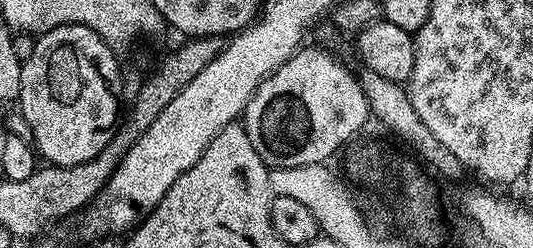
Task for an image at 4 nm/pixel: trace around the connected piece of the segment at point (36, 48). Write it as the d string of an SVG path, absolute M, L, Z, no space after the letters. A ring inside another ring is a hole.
M55 26L53 30L45 30L44 33L39 35L33 42L36 43L33 44L32 51L26 54L26 57L23 59L22 88L20 89L20 97L18 99L19 113L24 115L26 124L30 124L35 149L39 151L43 157L45 154L45 156L48 157L45 159L47 159L51 165L73 166L74 164L82 164L86 160L98 156L98 152L102 152L102 148L106 148L106 144L112 139L112 135L118 126L116 117L118 117L119 114L121 117L122 114L122 99L120 95L122 66L116 63L116 58L118 58L117 51L107 46L89 26Z

